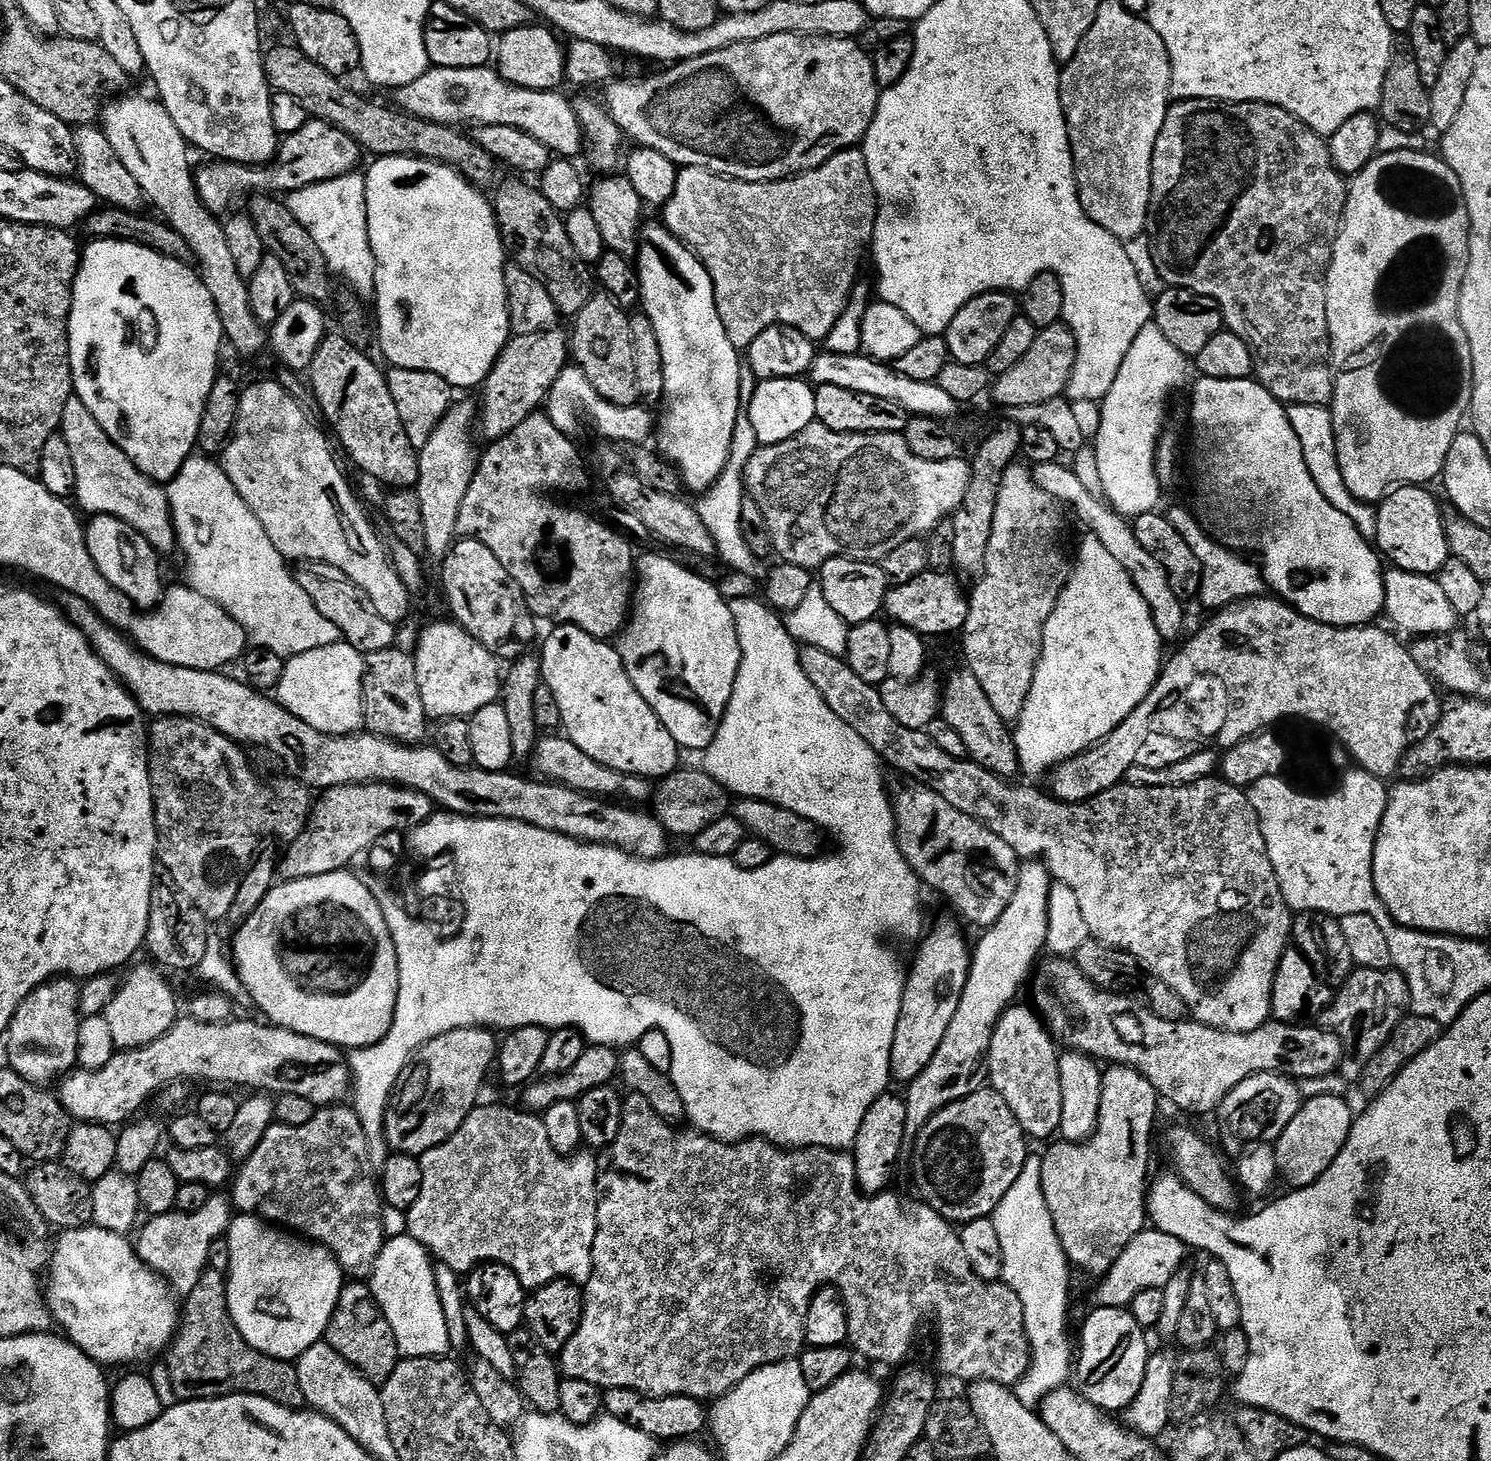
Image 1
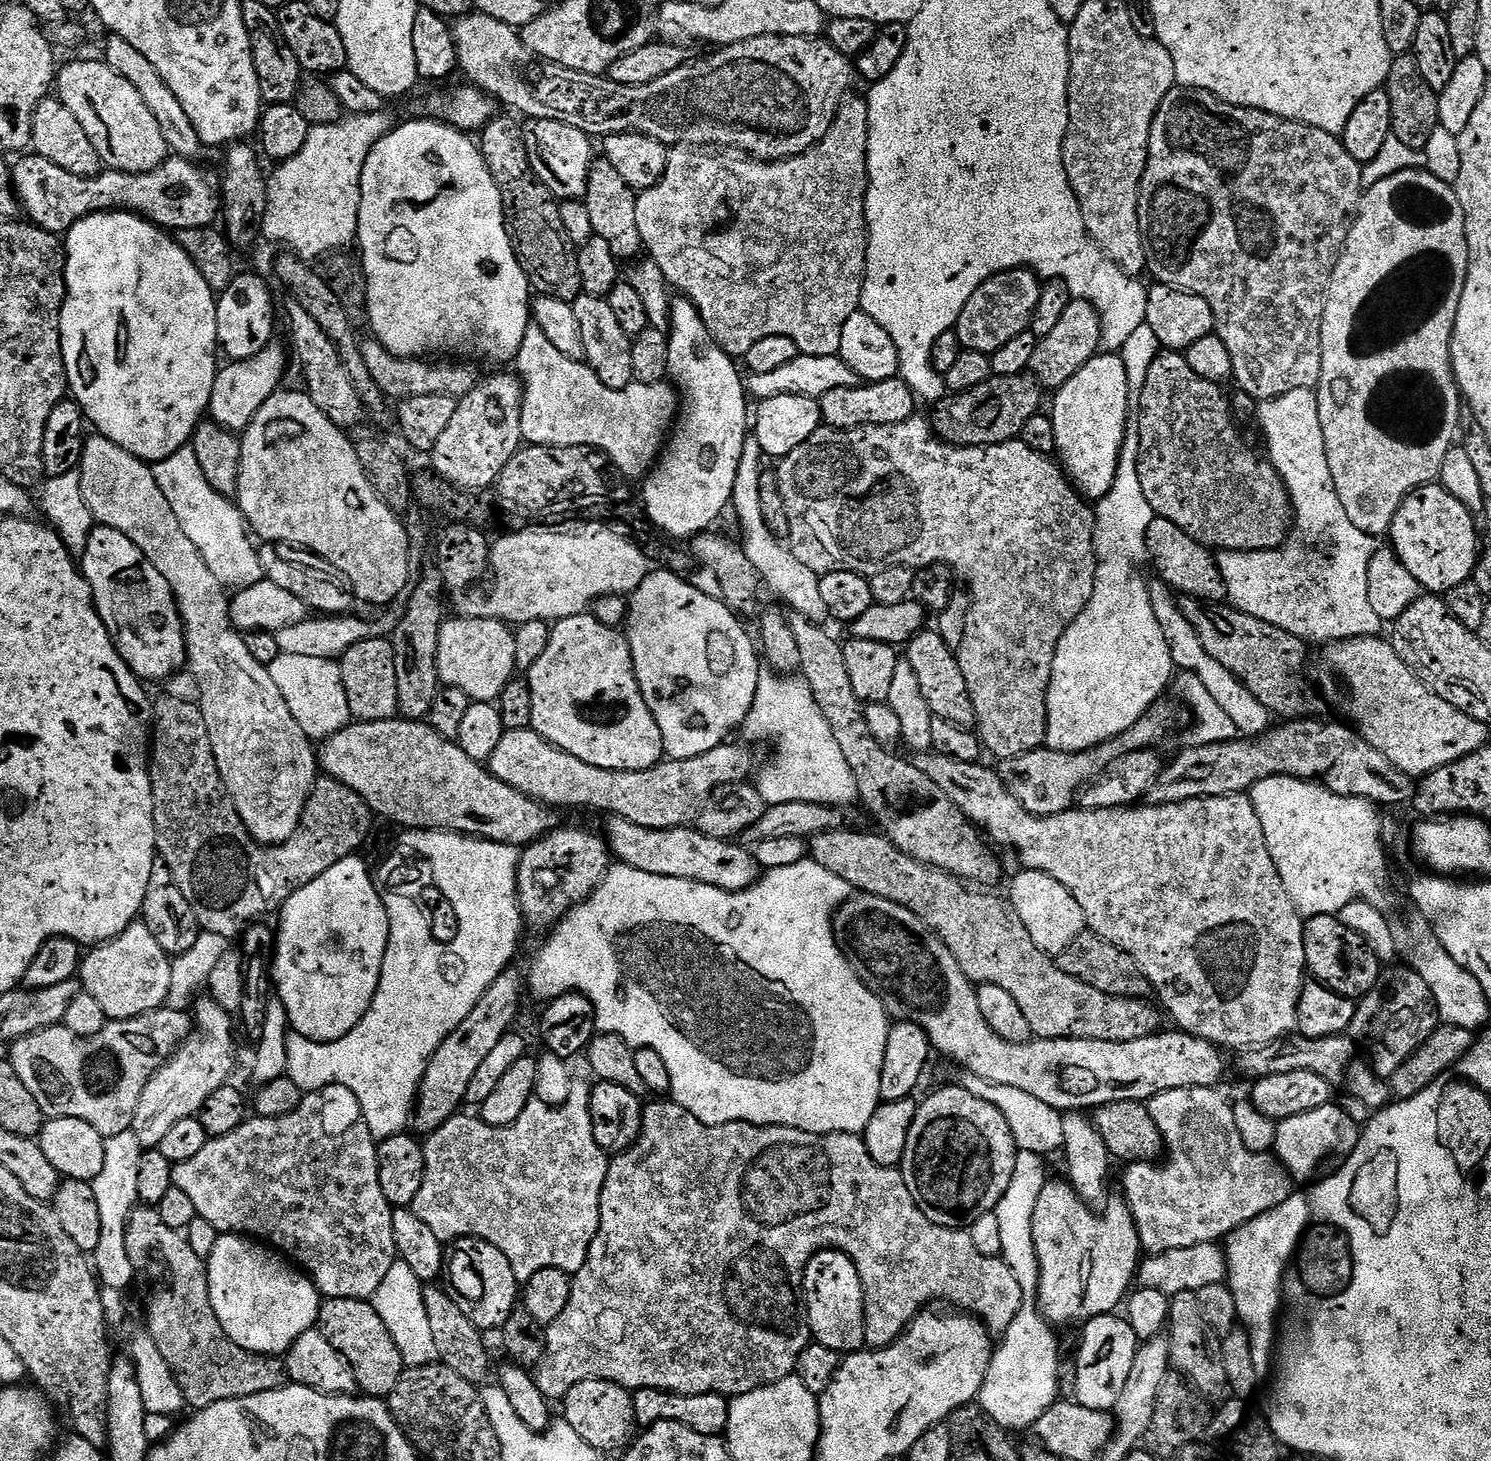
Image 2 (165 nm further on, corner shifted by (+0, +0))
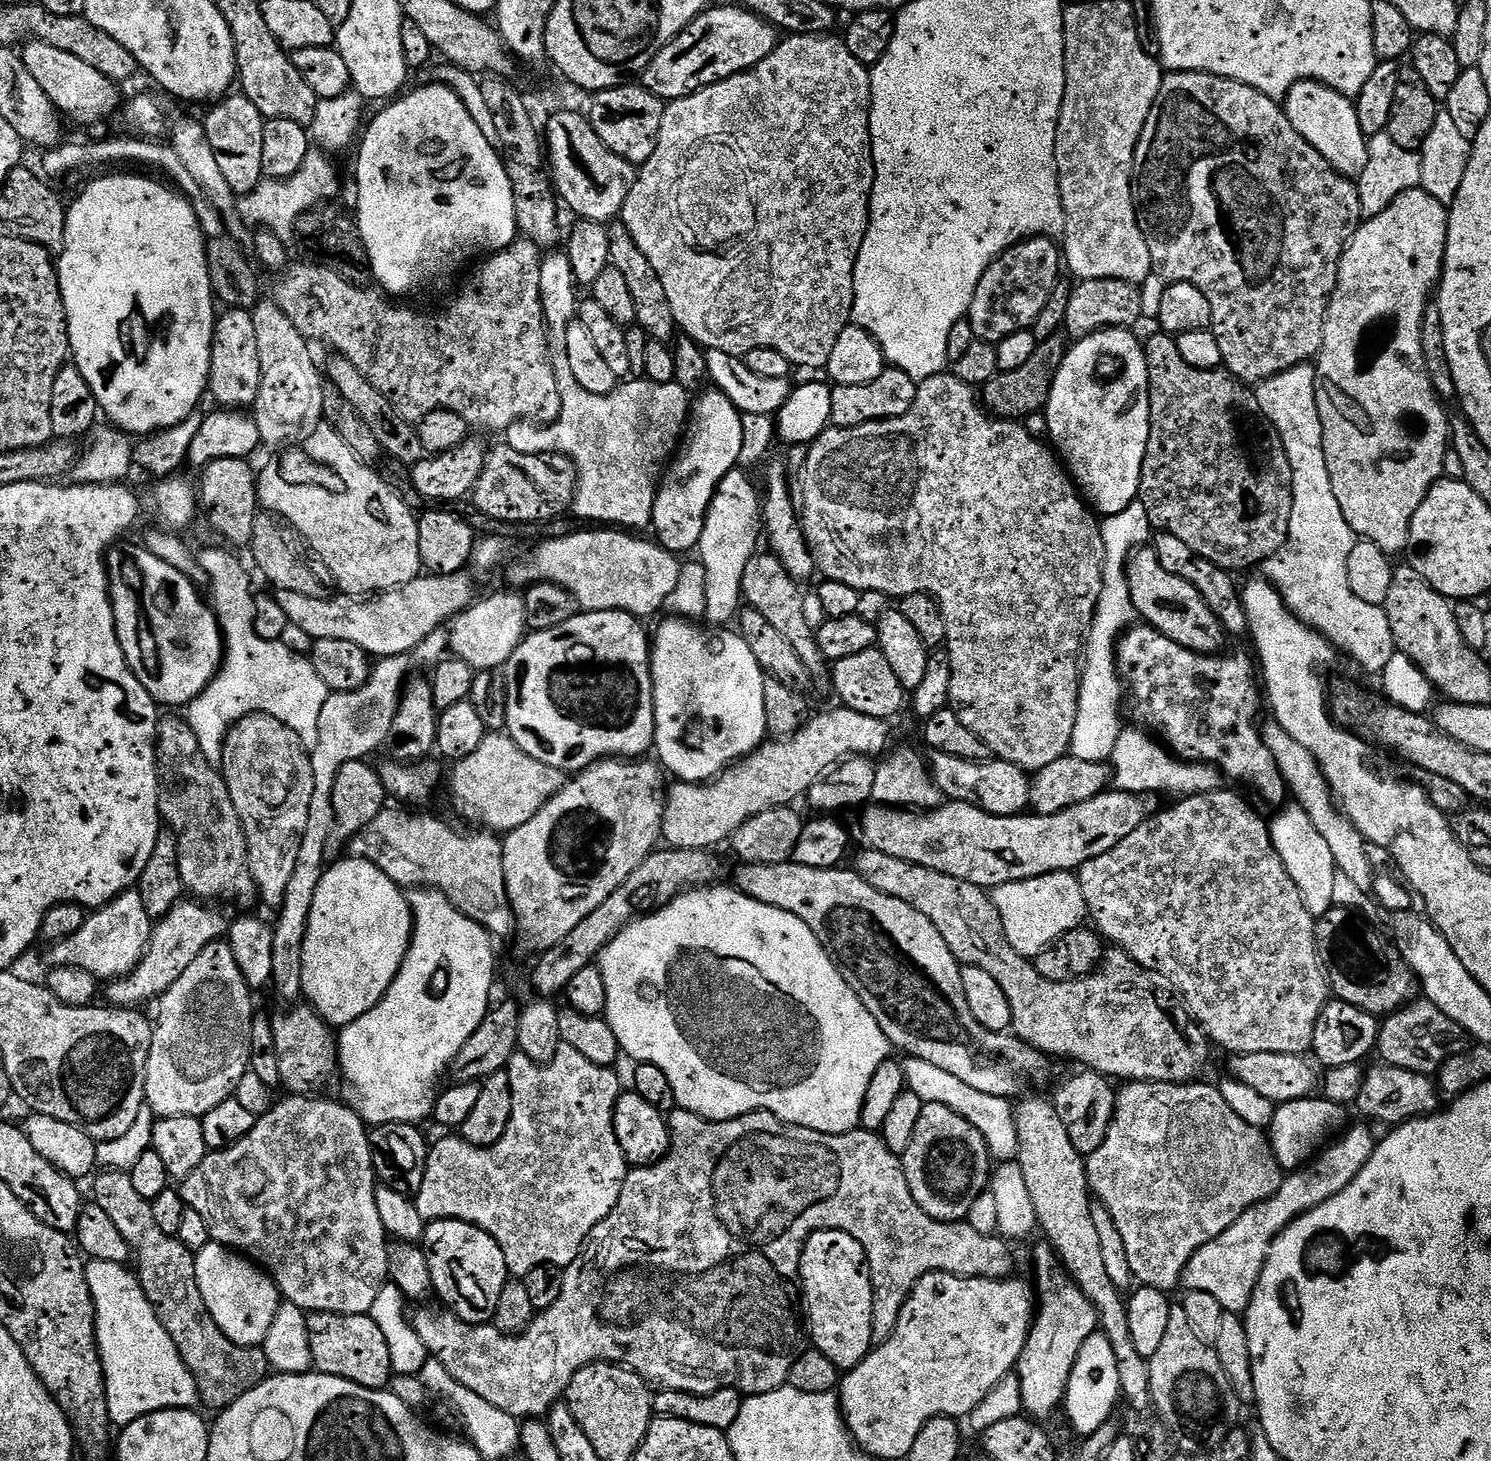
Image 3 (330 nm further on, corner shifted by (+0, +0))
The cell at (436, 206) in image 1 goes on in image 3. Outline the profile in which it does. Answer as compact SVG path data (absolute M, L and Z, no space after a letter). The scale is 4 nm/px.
M429 82L425 88L416 88L409 96L406 95L401 95L387 106L381 107L384 109L373 118L372 125L368 124L363 129L362 139L358 144L360 153L356 156L356 175L354 175L355 184L358 186L358 206L354 216L356 227L360 229L362 242L368 251L368 260L370 265L372 264L373 274L376 275L375 283L393 298L408 298L404 296L442 279L443 276L454 275L467 260L472 260L475 256L483 257L485 254L501 252L518 239L516 199L510 186L510 178L504 169L501 153L497 145L488 140L486 134L482 134L482 130L474 123L474 118L470 118L470 110L466 110L462 98L458 98L453 88L435 82Z

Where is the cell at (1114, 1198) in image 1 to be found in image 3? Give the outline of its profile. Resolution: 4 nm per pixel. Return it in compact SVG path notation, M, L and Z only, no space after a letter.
M1041 1243L1036 1248L1034 1279L1038 1307L1034 1312L1032 1329L1028 1332L1028 1341L1014 1369L1015 1375L1020 1377L1023 1411L1037 1422L1044 1422L1063 1405L1074 1362L1078 1362L1078 1350L1082 1350L1082 1342L1098 1330L1096 1308L1090 1298L1070 1279L1052 1244Z

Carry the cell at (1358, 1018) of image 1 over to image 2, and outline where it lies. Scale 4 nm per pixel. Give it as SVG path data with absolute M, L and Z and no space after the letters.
M1392 966L1381 975L1374 987L1361 996L1354 1014L1350 1035L1356 1041L1359 1051L1379 1076L1390 1078L1414 1050L1430 1034L1434 1034L1442 1021L1436 1013L1434 994L1422 977L1407 966Z

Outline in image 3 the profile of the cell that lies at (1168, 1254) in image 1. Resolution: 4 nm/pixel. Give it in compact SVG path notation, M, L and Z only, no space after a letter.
M1367 1126L1349 1127L1339 1139L1329 1143L1311 1163L1285 1175L1284 1185L1278 1190L1278 1194L1246 1210L1246 1214L1242 1214L1242 1218L1238 1218L1238 1222L1230 1226L1230 1230L1218 1234L1214 1242L1206 1242L1206 1246L1199 1248L1184 1268L1183 1287L1188 1292L1214 1294L1214 1298L1222 1302L1226 1312L1247 1312L1248 1303L1258 1286L1258 1278L1262 1274L1264 1263L1270 1254L1270 1246L1276 1241L1276 1236L1302 1213L1314 1210L1314 1206L1346 1190L1346 1186L1350 1186L1350 1182L1358 1178L1362 1166L1370 1162L1376 1145Z

